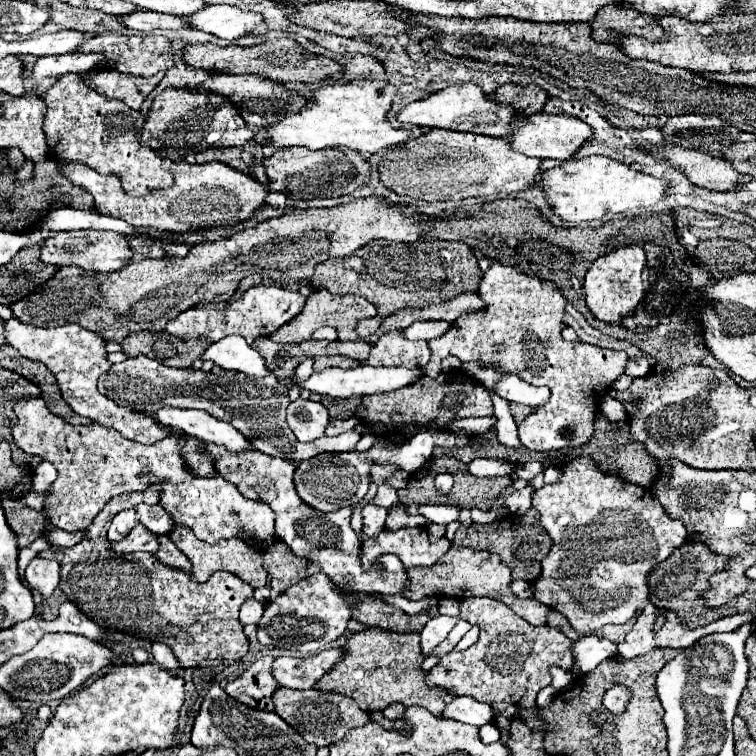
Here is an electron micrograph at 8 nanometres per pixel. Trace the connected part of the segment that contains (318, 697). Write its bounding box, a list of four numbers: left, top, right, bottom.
[274,688,370,746]

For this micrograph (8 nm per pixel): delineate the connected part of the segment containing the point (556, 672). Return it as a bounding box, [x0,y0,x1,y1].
[550,666,574,692]

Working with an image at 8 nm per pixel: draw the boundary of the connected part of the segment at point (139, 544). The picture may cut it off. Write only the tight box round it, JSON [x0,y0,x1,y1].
[112,524,160,554]

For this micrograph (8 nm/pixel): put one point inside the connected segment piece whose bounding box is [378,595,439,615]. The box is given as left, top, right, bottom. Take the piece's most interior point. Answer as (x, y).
(410, 607)

